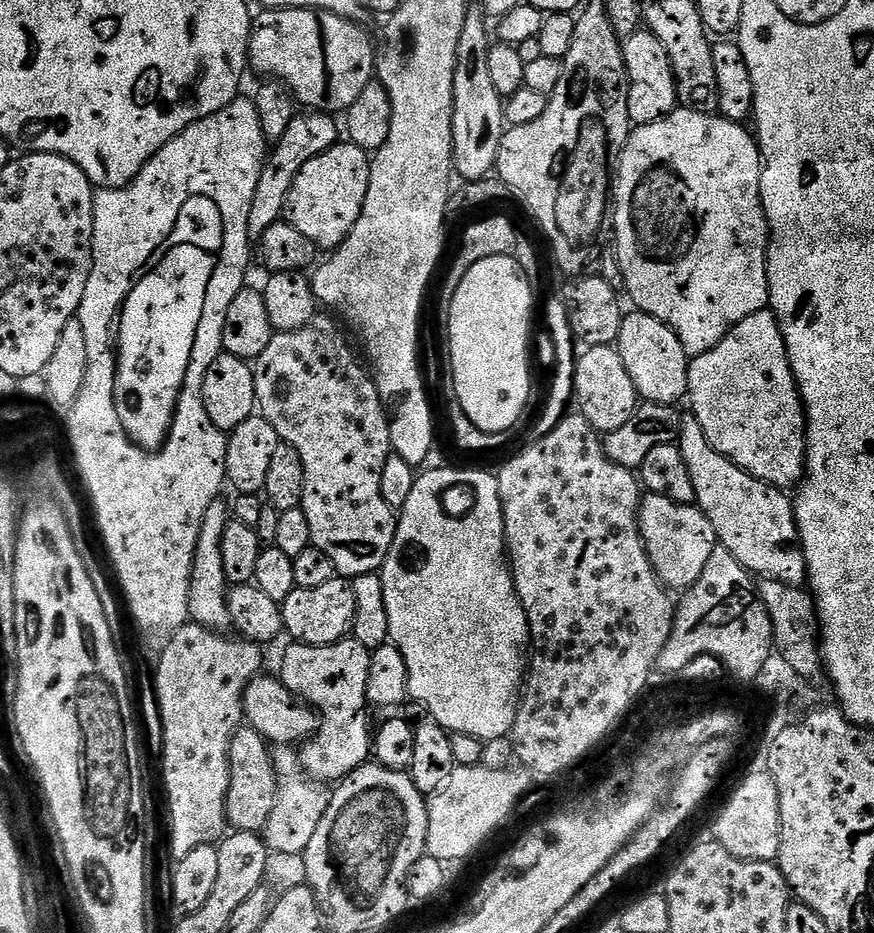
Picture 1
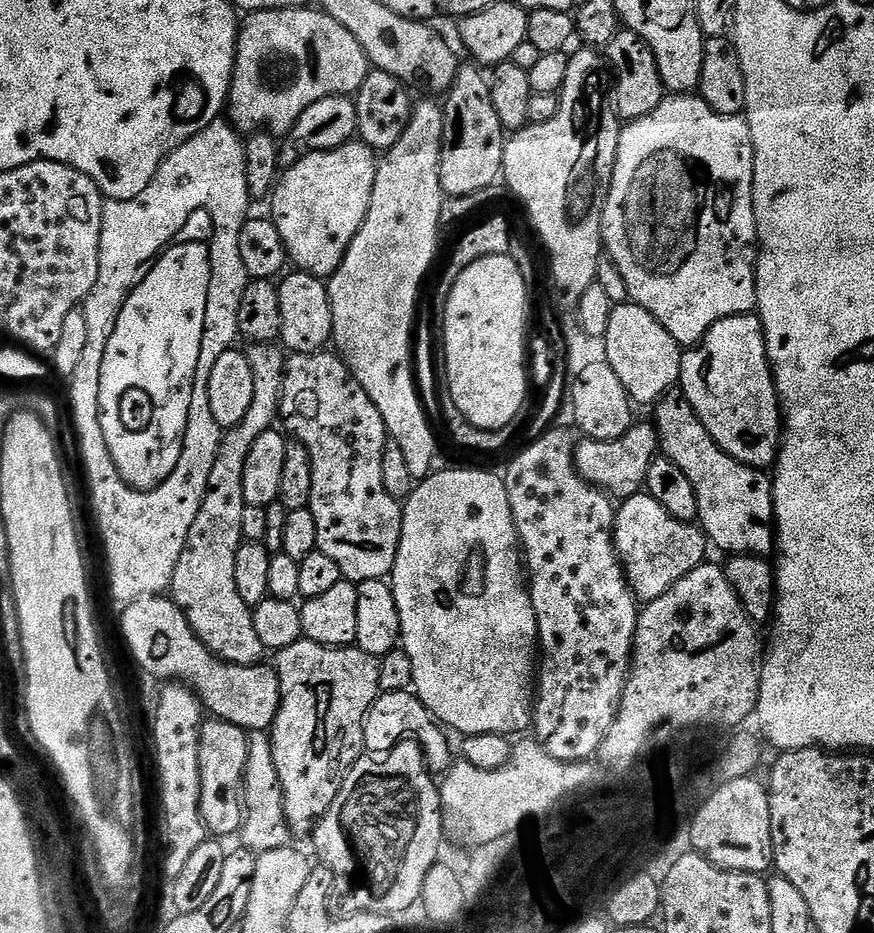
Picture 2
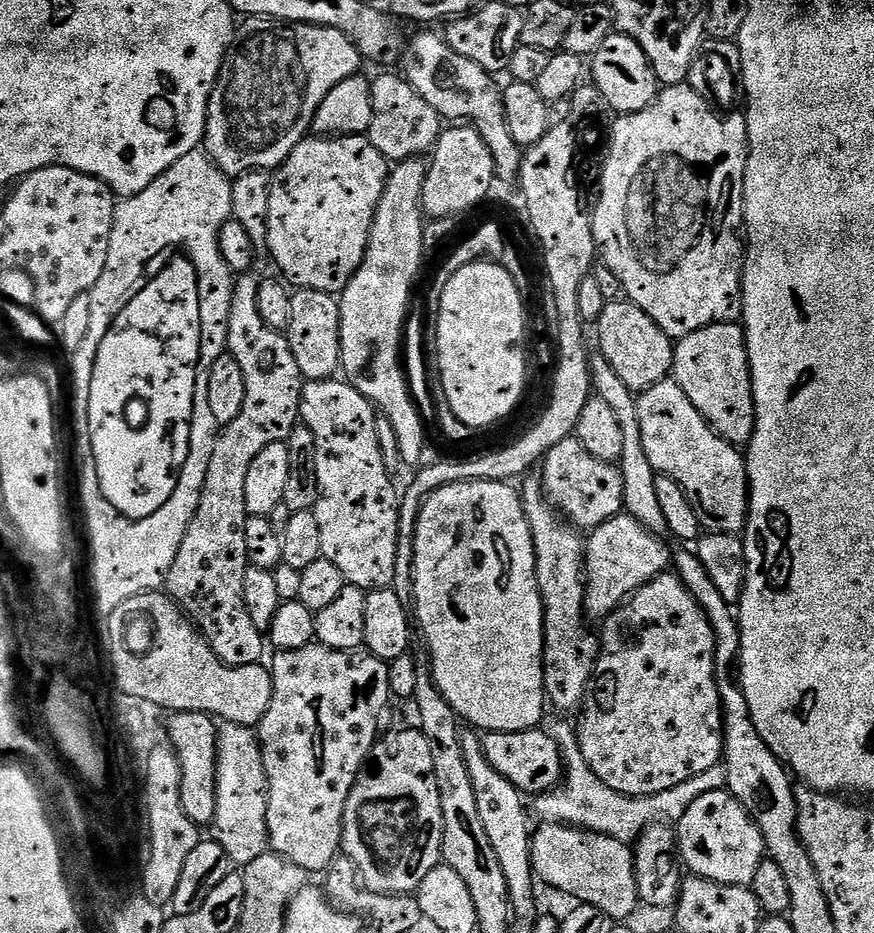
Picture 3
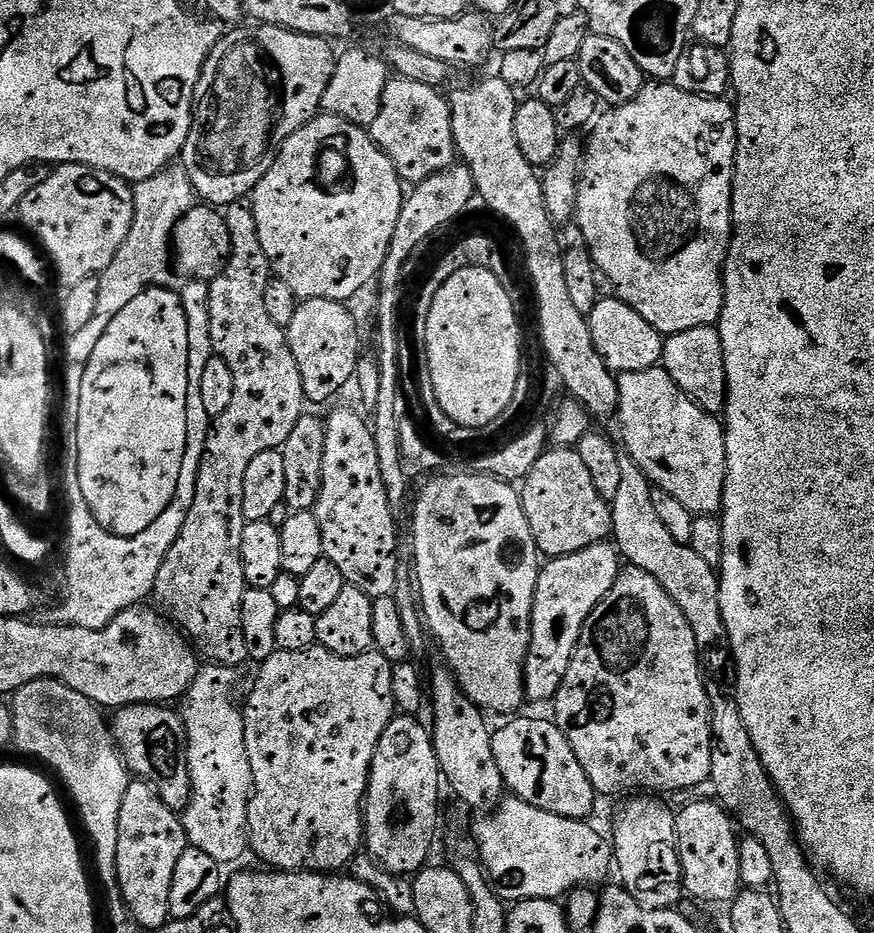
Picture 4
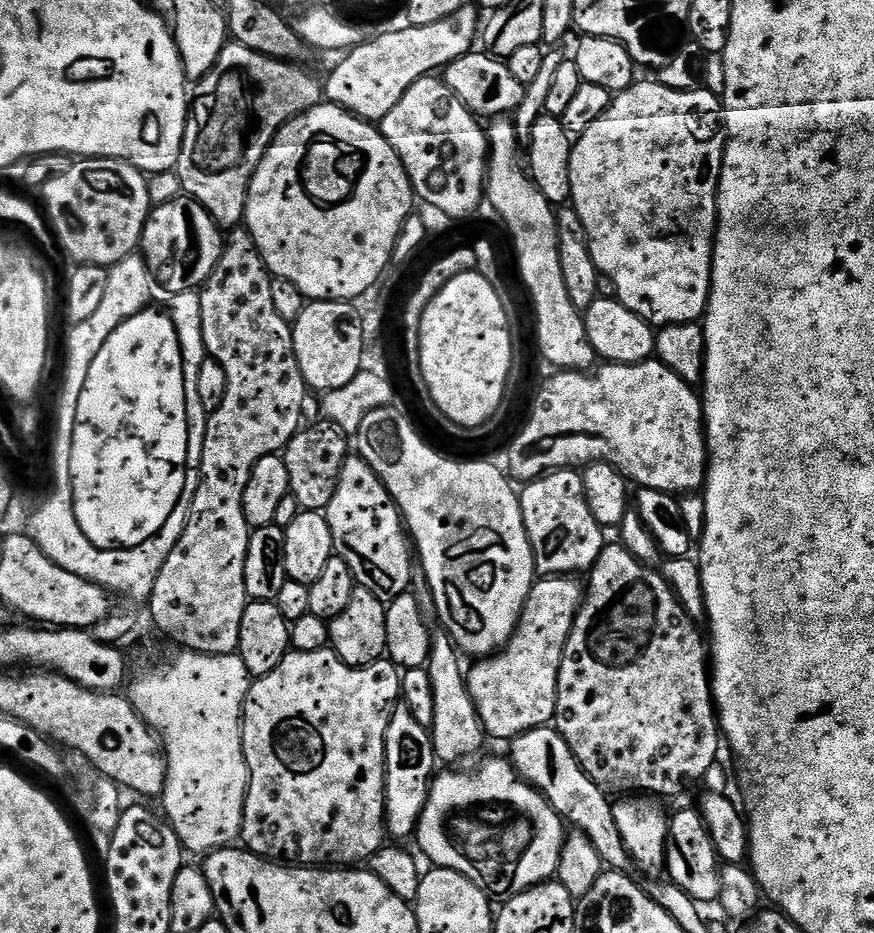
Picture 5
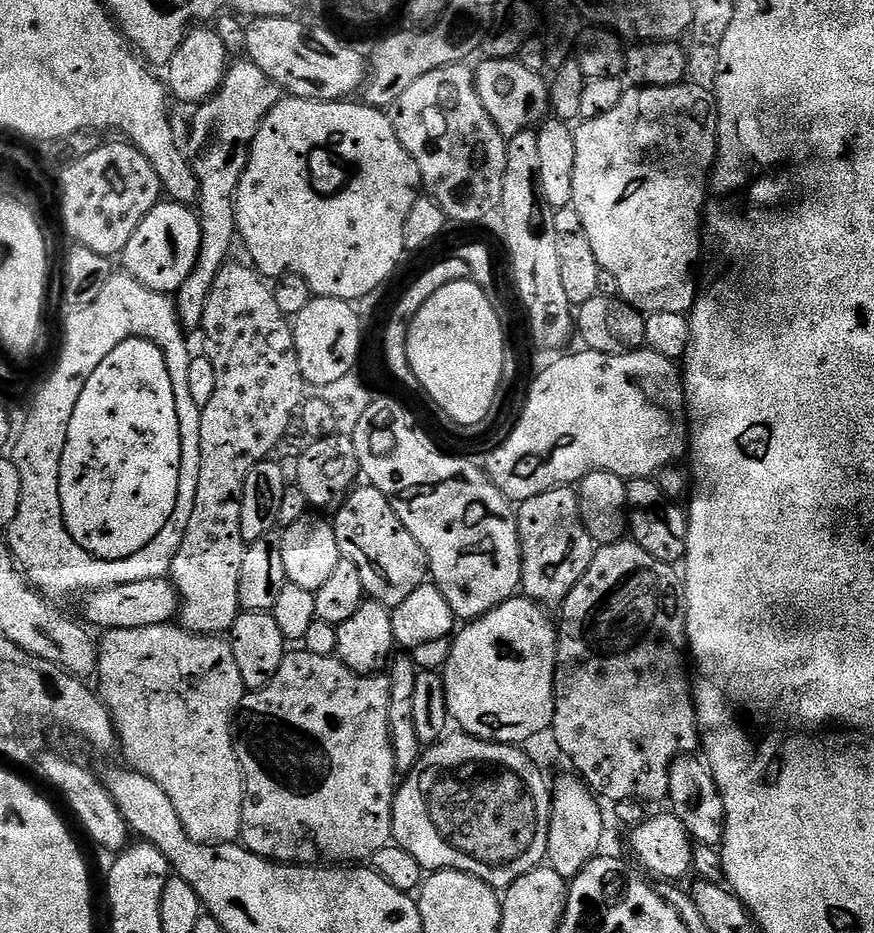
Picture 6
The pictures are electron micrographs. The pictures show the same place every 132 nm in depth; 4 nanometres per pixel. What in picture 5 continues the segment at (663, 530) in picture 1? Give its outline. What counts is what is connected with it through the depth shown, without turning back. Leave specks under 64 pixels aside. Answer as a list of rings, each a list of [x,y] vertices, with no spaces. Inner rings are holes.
[[[553,576],[537,579],[533,584],[528,601],[520,611],[520,620],[516,629],[508,639],[508,643],[499,652],[475,661],[473,668],[466,672],[468,692],[476,704],[477,714],[485,733],[496,740],[511,742],[524,732],[535,728],[543,728],[553,723],[556,714],[556,691],[558,690],[558,670],[562,662],[562,654],[566,650],[566,642],[570,638],[570,630],[576,621],[580,605],[584,602],[585,589],[581,581],[567,576]]]

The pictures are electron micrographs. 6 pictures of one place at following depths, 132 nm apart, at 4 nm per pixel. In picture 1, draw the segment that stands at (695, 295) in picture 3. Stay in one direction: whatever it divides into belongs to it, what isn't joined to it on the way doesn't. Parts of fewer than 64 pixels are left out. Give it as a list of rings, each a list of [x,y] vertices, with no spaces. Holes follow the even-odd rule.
[[[683,106],[677,107],[669,116],[658,118],[658,122],[641,124],[633,127],[628,133],[628,141],[622,150],[618,163],[614,168],[614,211],[611,223],[616,223],[616,242],[614,249],[621,266],[622,278],[625,280],[623,291],[633,300],[635,307],[641,312],[658,318],[658,322],[668,324],[670,330],[682,342],[688,357],[701,356],[706,350],[714,350],[722,338],[742,318],[750,318],[750,314],[758,314],[768,308],[768,219],[760,201],[760,146],[751,131],[747,132],[744,124],[736,124],[719,114],[702,114]]]

